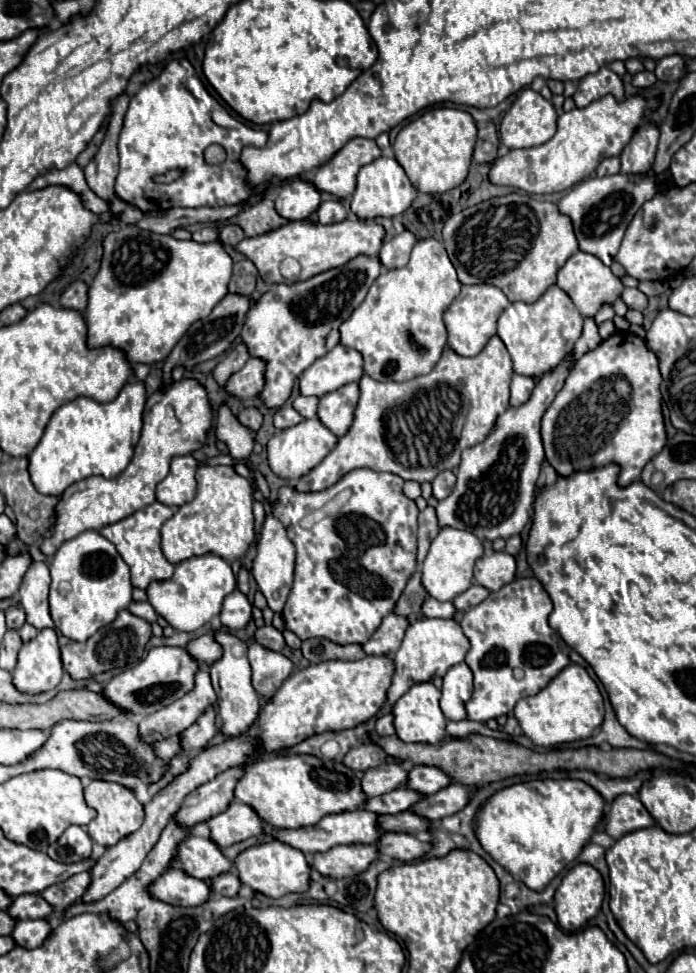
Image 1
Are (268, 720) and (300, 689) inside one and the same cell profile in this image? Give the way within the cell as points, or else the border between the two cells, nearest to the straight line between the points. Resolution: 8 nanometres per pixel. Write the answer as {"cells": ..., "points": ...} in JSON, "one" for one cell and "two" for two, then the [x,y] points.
{"cells":"one","points":[[294,707]]}

